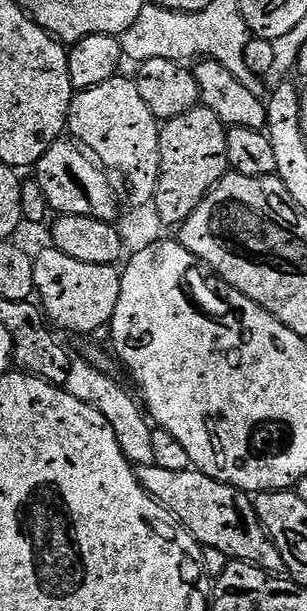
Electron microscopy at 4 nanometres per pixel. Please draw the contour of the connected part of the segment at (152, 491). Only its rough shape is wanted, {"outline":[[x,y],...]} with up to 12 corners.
{"outline":[[193,466],[137,473],[199,545],[283,571],[253,499]]}

